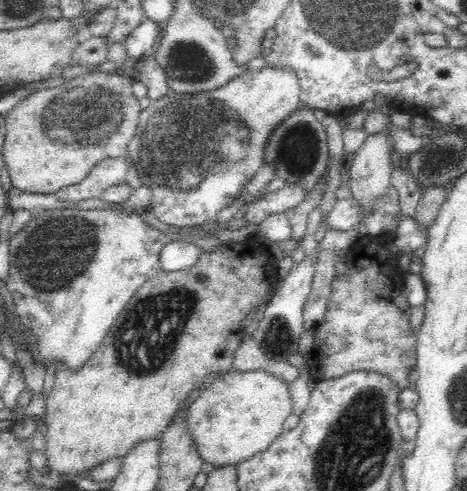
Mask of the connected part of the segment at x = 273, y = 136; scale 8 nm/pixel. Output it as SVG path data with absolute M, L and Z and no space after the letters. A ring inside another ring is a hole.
M294 109L284 120L273 128L267 138L263 164L273 164L275 177L284 178L285 184L299 184L310 194L318 180L326 176L329 163L328 134L314 115L313 109Z

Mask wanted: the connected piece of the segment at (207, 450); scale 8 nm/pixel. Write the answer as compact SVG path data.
M264 370L249 372L228 371L223 376L214 380L209 388L206 388L192 404L186 409L187 428L191 432L192 441L200 453L204 462L210 462L215 467L228 464L238 464L254 454L266 450L285 429L285 421L293 414L293 401L289 385L273 374Z

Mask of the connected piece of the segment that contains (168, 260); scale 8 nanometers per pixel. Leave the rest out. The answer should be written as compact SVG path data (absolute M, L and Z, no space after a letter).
M170 240L159 252L159 263L162 271L176 272L192 266L198 258L200 247L193 244L193 241Z

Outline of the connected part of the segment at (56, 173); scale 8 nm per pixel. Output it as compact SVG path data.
M90 71L75 76L60 86L34 91L19 101L8 111L1 152L11 184L24 192L54 193L80 182L106 158L119 158L128 154L128 145L136 134L138 116L142 111L132 86L132 80L117 73Z

